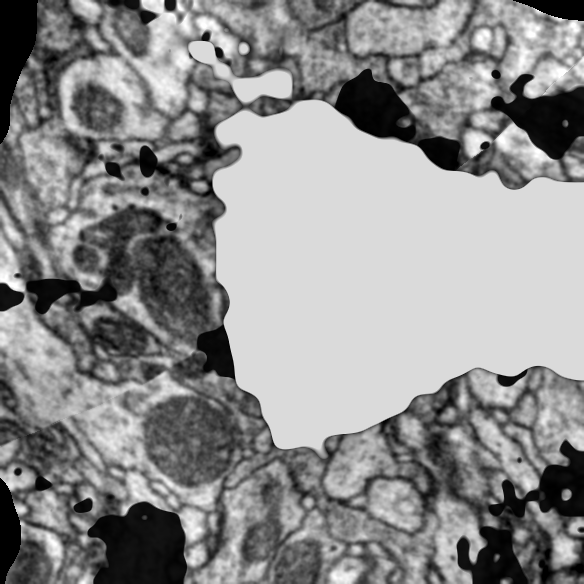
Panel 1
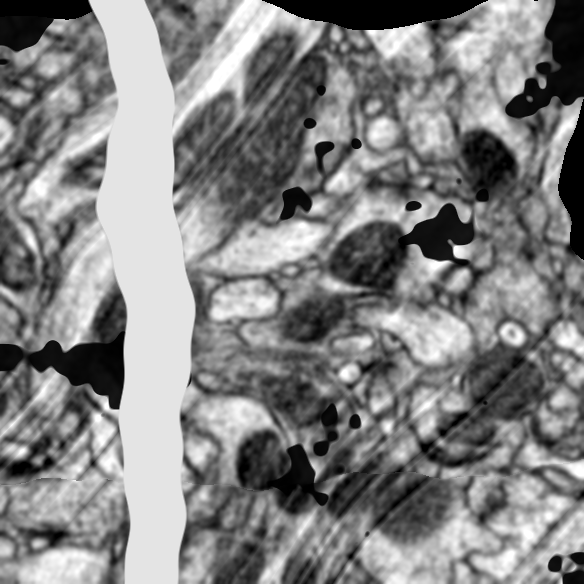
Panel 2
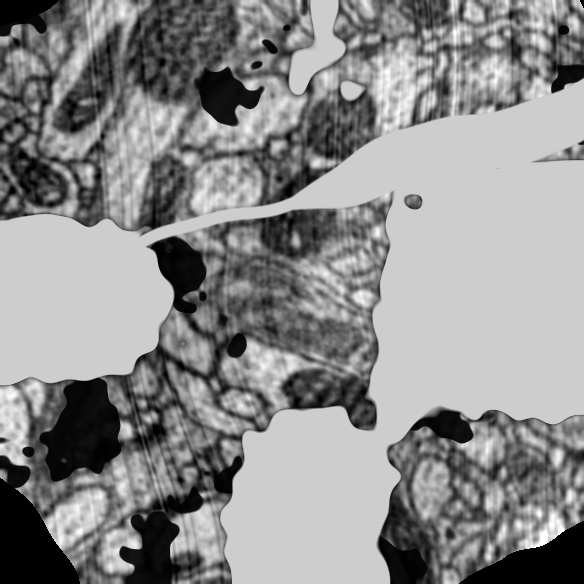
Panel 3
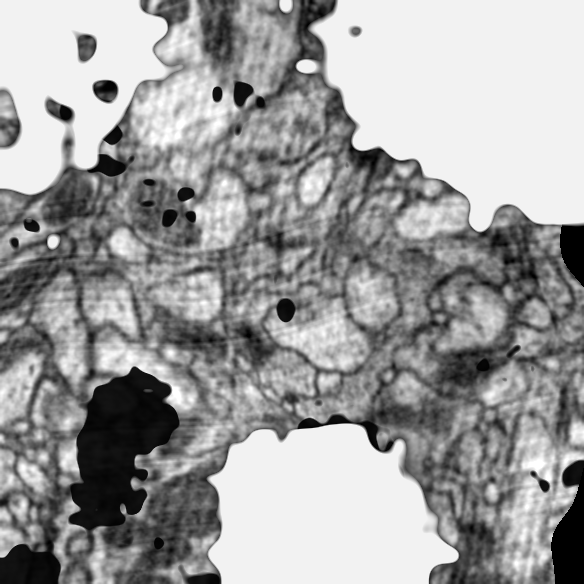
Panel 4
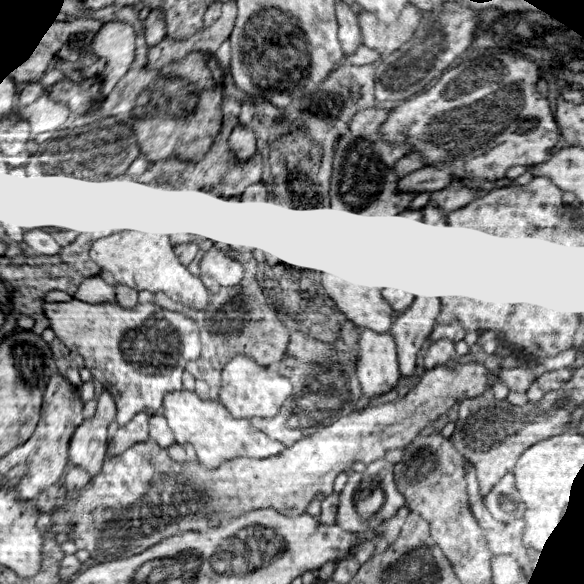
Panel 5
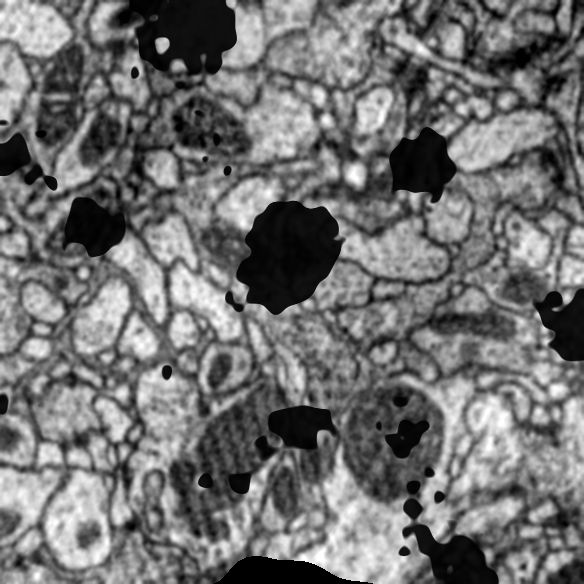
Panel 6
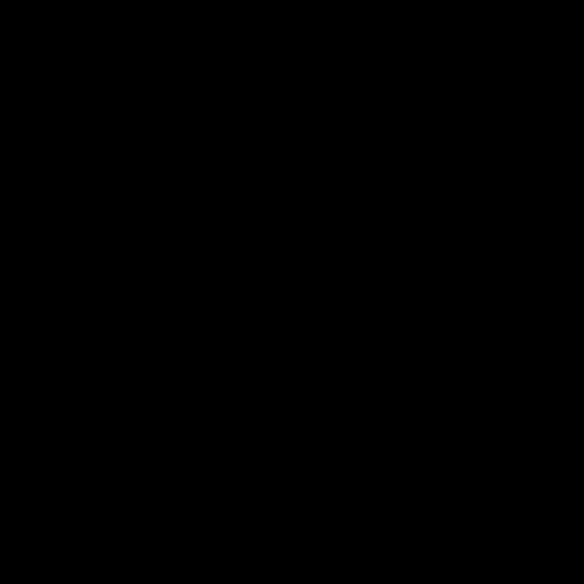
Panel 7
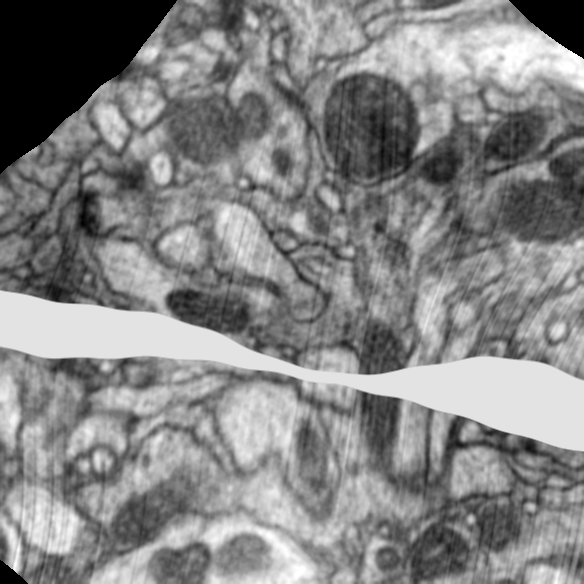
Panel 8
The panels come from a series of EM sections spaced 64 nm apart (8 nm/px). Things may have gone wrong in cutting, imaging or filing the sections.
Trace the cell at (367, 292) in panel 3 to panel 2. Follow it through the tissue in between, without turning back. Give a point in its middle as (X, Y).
(351, 374)

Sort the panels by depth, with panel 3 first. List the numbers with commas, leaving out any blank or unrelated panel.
3, 2, 5, 8, 1, 6, 4

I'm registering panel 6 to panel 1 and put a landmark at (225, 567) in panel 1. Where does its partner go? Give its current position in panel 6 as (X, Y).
(526, 360)

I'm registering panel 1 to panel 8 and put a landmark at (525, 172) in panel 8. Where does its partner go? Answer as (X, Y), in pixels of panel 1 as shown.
(140, 311)

